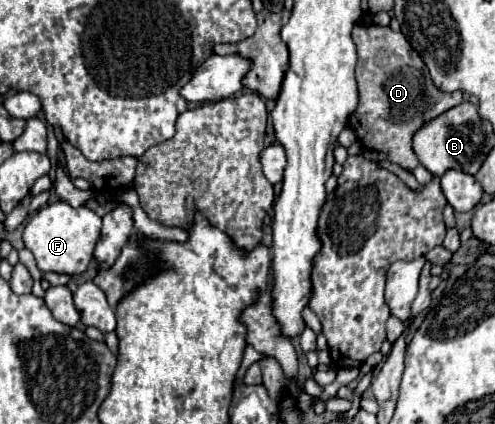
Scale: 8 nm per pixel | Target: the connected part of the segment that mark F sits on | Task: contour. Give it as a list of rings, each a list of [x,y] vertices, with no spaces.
[[[57,201],[53,205],[45,205],[39,209],[23,231],[25,247],[33,253],[37,267],[45,271],[65,273],[65,275],[79,275],[87,269],[89,261],[93,259],[93,249],[101,235],[101,217],[87,209],[85,205],[73,209],[71,205]]]

